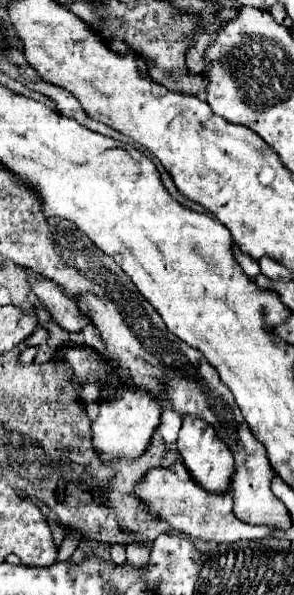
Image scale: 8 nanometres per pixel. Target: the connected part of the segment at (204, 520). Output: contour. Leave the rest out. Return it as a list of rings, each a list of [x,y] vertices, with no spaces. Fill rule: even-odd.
[[[174,462],[168,468],[152,468],[146,478],[136,486],[136,496],[156,508],[174,530],[188,534],[192,540],[216,540],[216,542],[238,542],[238,540],[256,540],[270,538],[274,530],[270,526],[256,526],[250,522],[240,522],[232,510],[230,490],[226,494],[206,494],[202,486],[194,486],[194,478],[186,474],[182,462]]]

